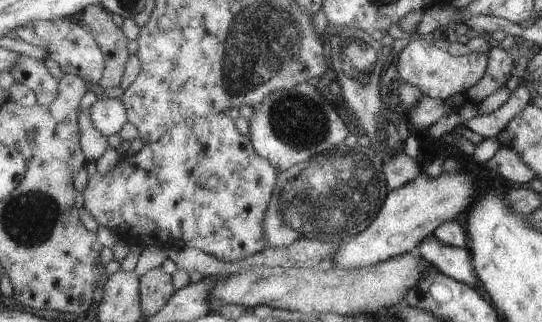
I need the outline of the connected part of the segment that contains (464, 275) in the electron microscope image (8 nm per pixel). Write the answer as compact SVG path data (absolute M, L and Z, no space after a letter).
M430 235L418 242L417 250L419 250L420 257L440 273L470 287L475 286L476 274L467 248L443 244L439 239Z

